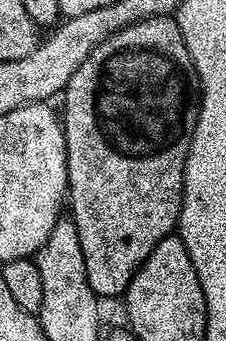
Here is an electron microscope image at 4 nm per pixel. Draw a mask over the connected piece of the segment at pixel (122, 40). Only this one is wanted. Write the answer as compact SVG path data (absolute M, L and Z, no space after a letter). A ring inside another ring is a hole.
M170 16L149 18L108 36L100 45L92 48L92 52L86 57L84 64L80 64L80 68L76 68L76 72L72 72L64 91L65 98L64 129L66 131L66 163L68 164L68 214L78 233L80 252L84 252L84 268L92 292L102 300L105 298L121 299L126 293L132 276L144 264L144 260L148 260L152 248L156 248L156 244L160 244L160 240L169 238L175 233L178 217L182 211L186 161L198 119L200 87L194 61L188 52L188 44L184 44L184 36L180 32L177 21Z

